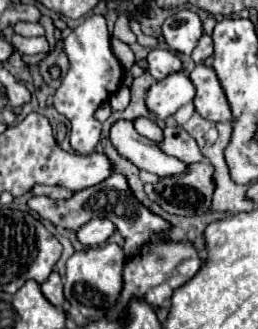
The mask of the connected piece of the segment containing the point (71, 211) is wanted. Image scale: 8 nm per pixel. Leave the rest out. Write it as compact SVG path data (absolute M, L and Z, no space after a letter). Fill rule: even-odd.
M111 174L111 178L103 180L101 184L95 184L91 188L85 188L85 190L79 190L75 192L71 198L65 198L65 200L53 200L49 196L35 196L29 200L29 208L33 212L37 212L41 218L49 220L53 226L57 228L65 228L65 230L79 230L85 222L89 222L93 216L103 216L107 220L111 220L117 230L123 234L125 238L125 256L131 258L139 252L139 248L151 240L151 238L161 238L163 232L169 228L169 224L155 216L153 212L149 212L129 190L127 186L127 180L125 176L121 174Z

